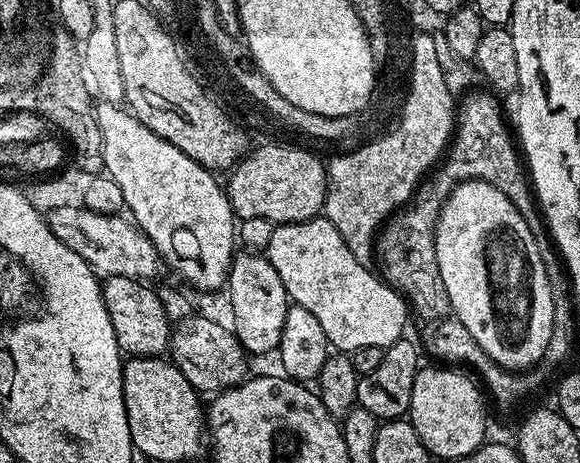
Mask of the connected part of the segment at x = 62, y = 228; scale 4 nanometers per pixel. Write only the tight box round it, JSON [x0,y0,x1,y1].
[48,208,160,280]

